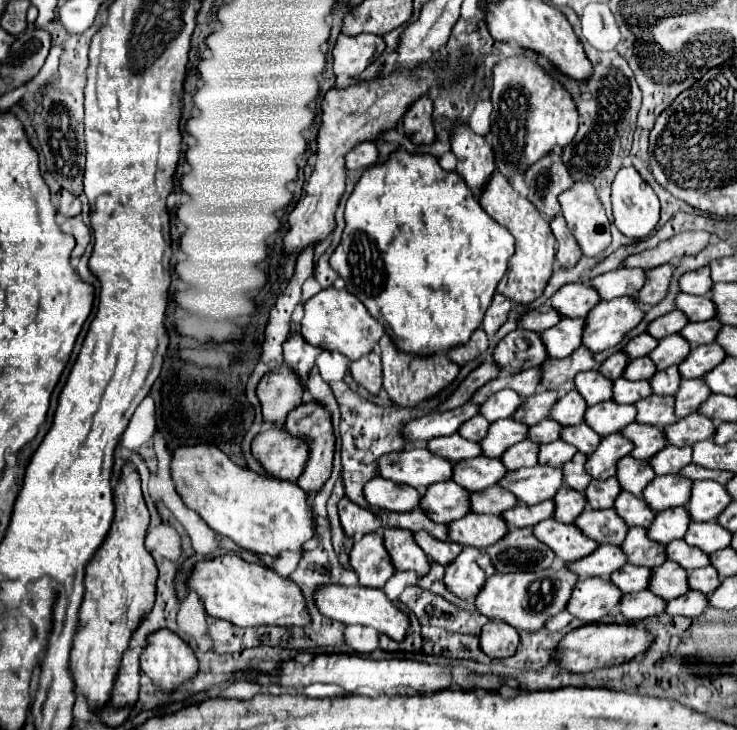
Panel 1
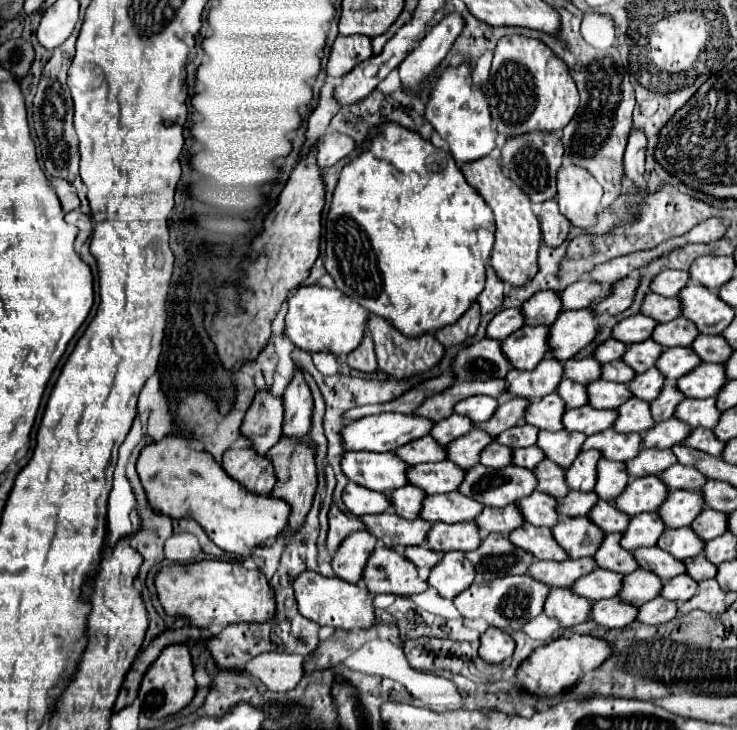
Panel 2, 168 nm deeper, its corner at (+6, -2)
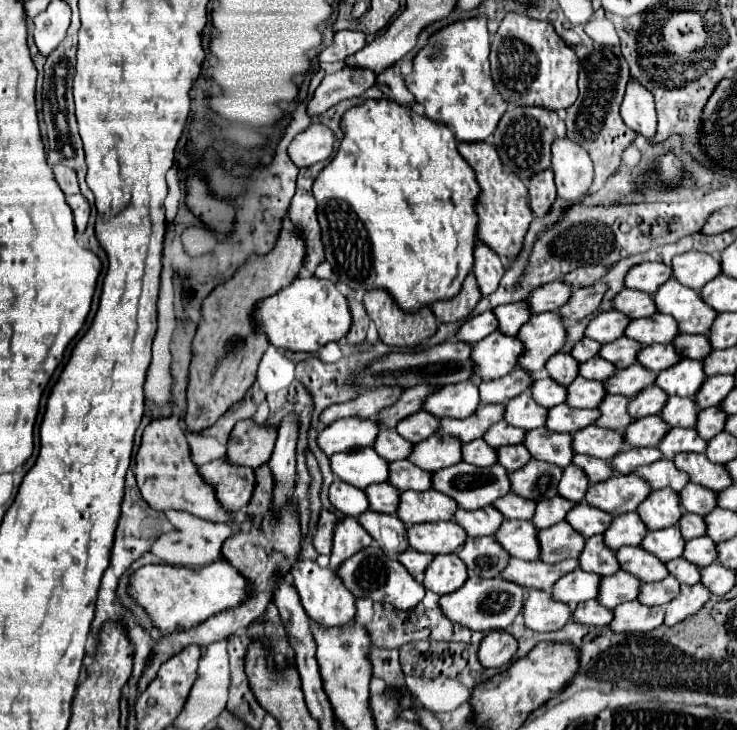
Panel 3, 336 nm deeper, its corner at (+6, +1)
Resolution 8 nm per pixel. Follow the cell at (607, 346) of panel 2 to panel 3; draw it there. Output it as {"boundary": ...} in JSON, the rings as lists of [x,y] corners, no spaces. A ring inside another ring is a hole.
{"boundary":[[[585,337],[585,339],[581,339],[581,341],[573,347],[571,355],[577,357],[579,363],[585,363],[585,361],[597,357],[597,355],[599,355],[599,349],[601,349],[601,343],[599,343],[599,341]]]}

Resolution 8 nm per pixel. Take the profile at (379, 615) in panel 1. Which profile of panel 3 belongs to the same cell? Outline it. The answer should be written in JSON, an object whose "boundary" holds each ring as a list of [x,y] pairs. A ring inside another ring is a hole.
{"boundary":[[[301,559],[301,561],[295,561],[291,575],[293,575],[295,589],[301,597],[301,605],[313,621],[317,621],[319,625],[325,625],[325,627],[341,627],[341,625],[347,625],[349,621],[353,621],[353,617],[355,617],[355,595],[341,583],[341,579],[335,571],[323,569],[315,561]]]}

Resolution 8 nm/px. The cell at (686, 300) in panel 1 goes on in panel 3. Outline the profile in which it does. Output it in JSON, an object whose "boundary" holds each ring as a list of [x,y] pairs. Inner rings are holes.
{"boundary":[[[625,289],[621,291],[615,299],[613,305],[617,311],[629,315],[631,319],[641,319],[641,317],[651,317],[657,313],[655,301],[649,293],[635,291],[635,289]]]}

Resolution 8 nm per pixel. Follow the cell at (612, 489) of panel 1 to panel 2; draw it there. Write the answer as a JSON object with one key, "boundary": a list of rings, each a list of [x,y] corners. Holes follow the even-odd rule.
{"boundary":[[[569,492],[565,498],[557,500],[557,514],[571,518],[585,516],[597,500],[595,492]]]}

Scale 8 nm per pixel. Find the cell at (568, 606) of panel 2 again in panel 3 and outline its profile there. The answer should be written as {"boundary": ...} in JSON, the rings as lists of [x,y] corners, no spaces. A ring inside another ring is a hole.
{"boundary":[[[529,589],[523,617],[533,631],[557,631],[571,621],[573,609],[567,603],[555,601],[547,591]]]}

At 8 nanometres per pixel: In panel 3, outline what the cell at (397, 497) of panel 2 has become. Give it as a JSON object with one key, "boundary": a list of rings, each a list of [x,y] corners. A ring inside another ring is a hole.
{"boundary":[[[377,483],[373,487],[367,487],[367,499],[369,499],[369,509],[379,511],[379,513],[395,513],[399,505],[399,491],[391,483]]]}

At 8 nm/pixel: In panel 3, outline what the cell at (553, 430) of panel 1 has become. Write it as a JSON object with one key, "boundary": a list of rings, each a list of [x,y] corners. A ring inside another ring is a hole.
{"boundary":[[[505,421],[501,423],[495,423],[487,433],[485,433],[485,441],[491,445],[491,447],[503,447],[503,445],[517,445],[517,443],[523,443],[525,441],[525,429],[521,427],[513,427]]]}

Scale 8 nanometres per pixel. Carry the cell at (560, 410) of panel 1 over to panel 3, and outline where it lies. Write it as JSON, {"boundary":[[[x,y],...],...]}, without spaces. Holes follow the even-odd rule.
{"boundary":[[[529,391],[521,393],[517,399],[511,399],[505,407],[505,421],[511,423],[513,427],[521,427],[521,429],[537,429],[545,425],[547,419],[547,411],[545,407],[541,407],[539,403],[535,403],[533,395]]]}

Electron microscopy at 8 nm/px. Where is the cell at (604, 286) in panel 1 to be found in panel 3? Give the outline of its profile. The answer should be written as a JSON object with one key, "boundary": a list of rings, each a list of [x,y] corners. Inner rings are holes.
{"boundary":[[[557,281],[557,283],[547,283],[545,287],[535,289],[527,301],[533,313],[545,313],[545,311],[559,311],[571,295],[573,287],[567,285],[565,281]]]}

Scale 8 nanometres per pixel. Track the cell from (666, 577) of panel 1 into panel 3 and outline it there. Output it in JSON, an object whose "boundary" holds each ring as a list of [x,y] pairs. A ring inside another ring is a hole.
{"boundary":[[[617,571],[615,575],[603,577],[599,587],[599,603],[615,609],[621,603],[635,601],[641,593],[641,579],[629,575],[627,571]]]}

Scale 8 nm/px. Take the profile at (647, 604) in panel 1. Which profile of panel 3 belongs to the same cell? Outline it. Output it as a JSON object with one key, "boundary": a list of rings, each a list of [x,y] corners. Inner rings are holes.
{"boundary":[[[591,599],[591,601],[585,601],[585,603],[579,603],[575,607],[575,613],[573,613],[573,621],[577,623],[583,623],[583,625],[597,625],[597,627],[605,627],[613,621],[613,611],[603,607],[597,599]]]}

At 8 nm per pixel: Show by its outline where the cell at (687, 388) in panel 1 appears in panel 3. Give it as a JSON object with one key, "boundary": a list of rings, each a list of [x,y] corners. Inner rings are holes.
{"boundary":[[[651,385],[645,391],[641,391],[635,399],[631,399],[629,403],[629,413],[661,413],[665,407],[665,401],[669,397],[665,395],[665,391],[661,391],[661,387]]]}

